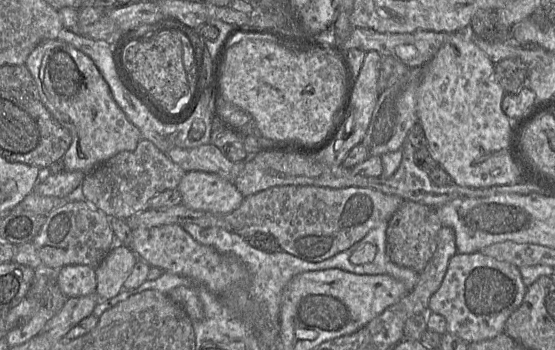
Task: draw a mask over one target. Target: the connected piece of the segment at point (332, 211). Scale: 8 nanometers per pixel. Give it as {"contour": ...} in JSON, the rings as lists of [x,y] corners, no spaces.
{"contour":[[[285,185],[245,197],[238,209],[227,214],[193,210],[179,204],[168,209],[147,209],[128,217],[126,223],[131,230],[168,224],[196,224],[219,227],[243,238],[256,233],[271,234],[282,250],[308,261],[323,261],[351,247],[383,221],[389,222],[403,201],[397,195],[369,187]]]}

